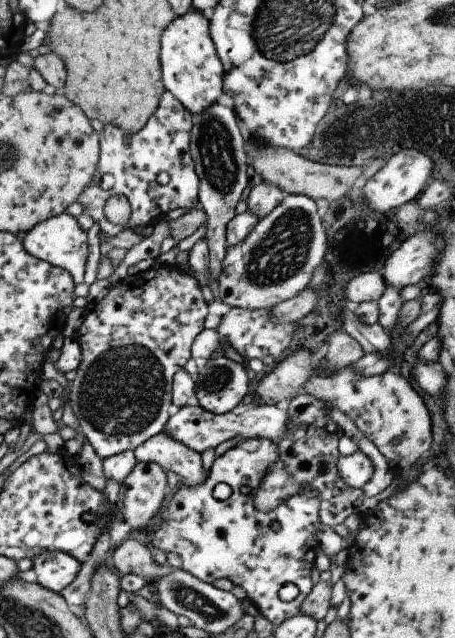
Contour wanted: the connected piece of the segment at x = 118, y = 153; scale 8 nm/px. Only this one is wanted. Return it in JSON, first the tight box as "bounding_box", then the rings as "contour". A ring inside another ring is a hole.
{"bounding_box":[76,90,199,237],"contour":[[[165,90],[156,110],[134,134],[120,130],[120,126],[104,124],[102,131],[97,133],[97,170],[92,174],[90,184],[76,198],[76,202],[82,206],[82,214],[88,215],[92,222],[98,224],[99,234],[112,237],[122,229],[134,230],[137,227],[153,225],[174,208],[199,208],[198,178],[189,152],[192,117],[193,115]],[[160,172],[168,174],[168,182],[164,186],[156,182],[156,176]],[[110,196],[124,196],[128,201],[130,216],[124,226],[116,226],[104,216],[103,206]]]}

